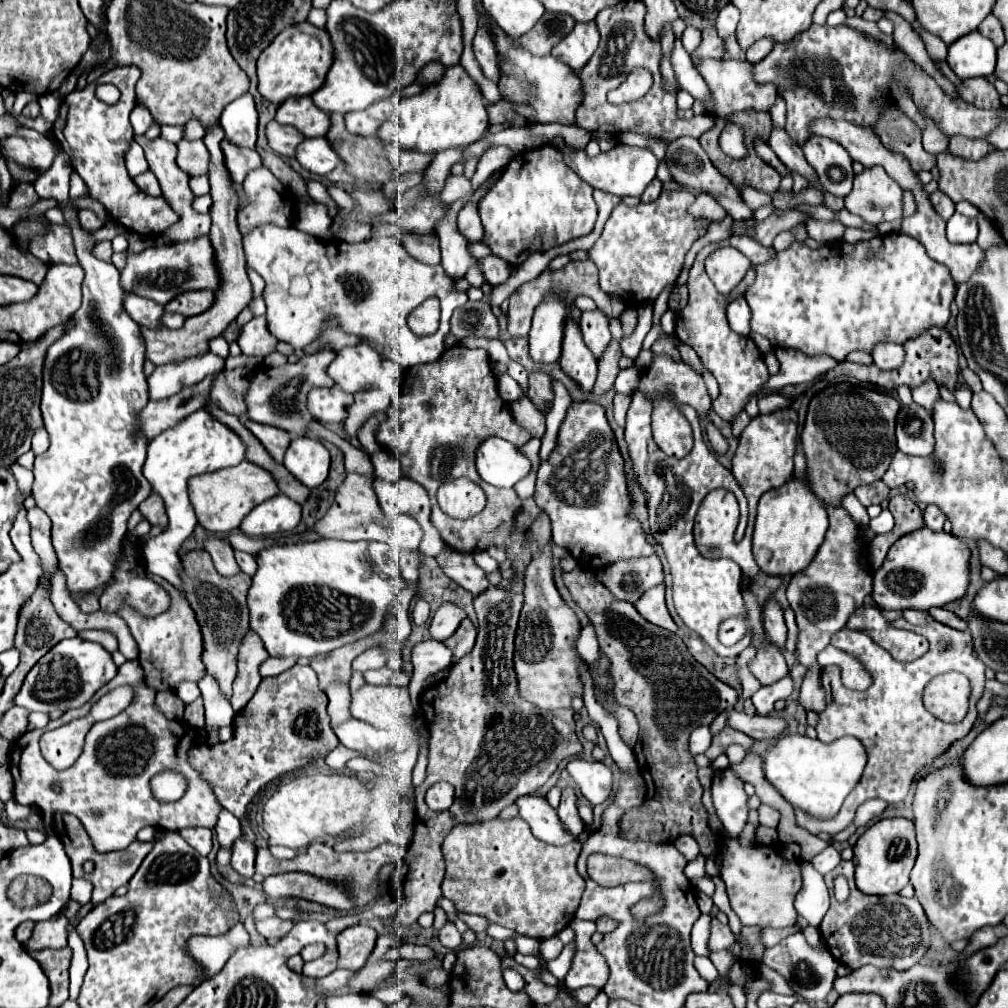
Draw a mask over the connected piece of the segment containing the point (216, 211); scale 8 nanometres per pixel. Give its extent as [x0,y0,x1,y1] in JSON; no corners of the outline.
[141,123,251,365]

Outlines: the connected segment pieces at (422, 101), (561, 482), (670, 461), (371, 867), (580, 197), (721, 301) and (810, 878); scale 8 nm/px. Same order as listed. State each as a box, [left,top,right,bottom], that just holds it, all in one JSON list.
[[377,65,489,155],[535,403,653,571],[625,395,749,657],[255,843,405,907],[479,145,597,267],[675,237,773,423],[795,863,829,923]]

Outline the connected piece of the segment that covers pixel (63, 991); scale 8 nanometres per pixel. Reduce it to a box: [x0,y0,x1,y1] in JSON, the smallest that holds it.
[29,949,71,1007]

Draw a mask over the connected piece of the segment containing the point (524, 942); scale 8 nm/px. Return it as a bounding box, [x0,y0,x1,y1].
[511,935,539,955]

